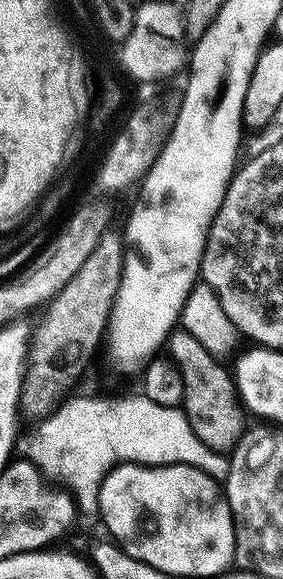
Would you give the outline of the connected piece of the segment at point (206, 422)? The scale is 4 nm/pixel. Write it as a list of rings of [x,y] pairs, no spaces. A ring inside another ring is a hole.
[[[176,329],[171,332],[166,344],[166,354],[177,368],[180,384],[183,386],[181,410],[187,414],[193,433],[209,449],[220,453],[235,450],[239,440],[244,438],[240,402],[233,384],[232,374],[222,367],[220,360],[209,349],[201,345],[190,332]]]

